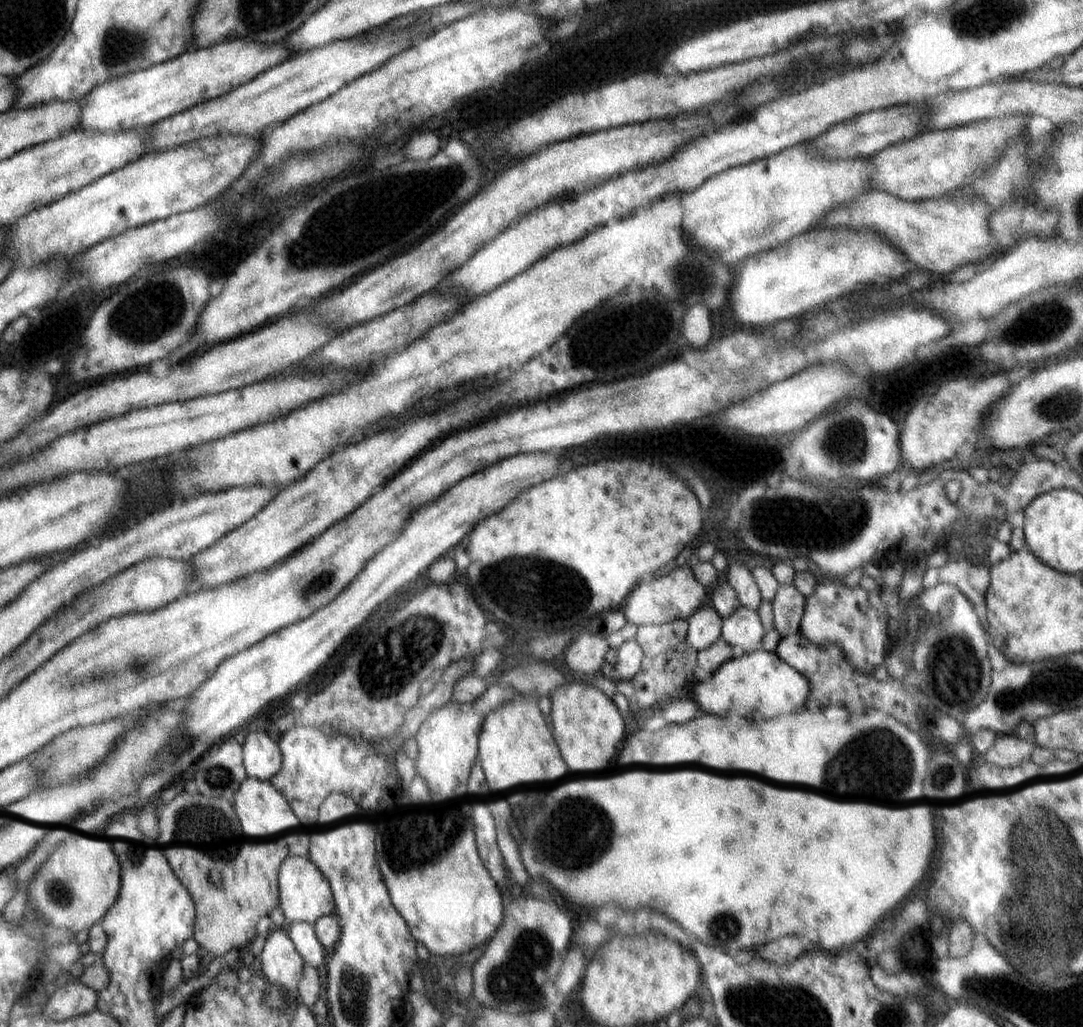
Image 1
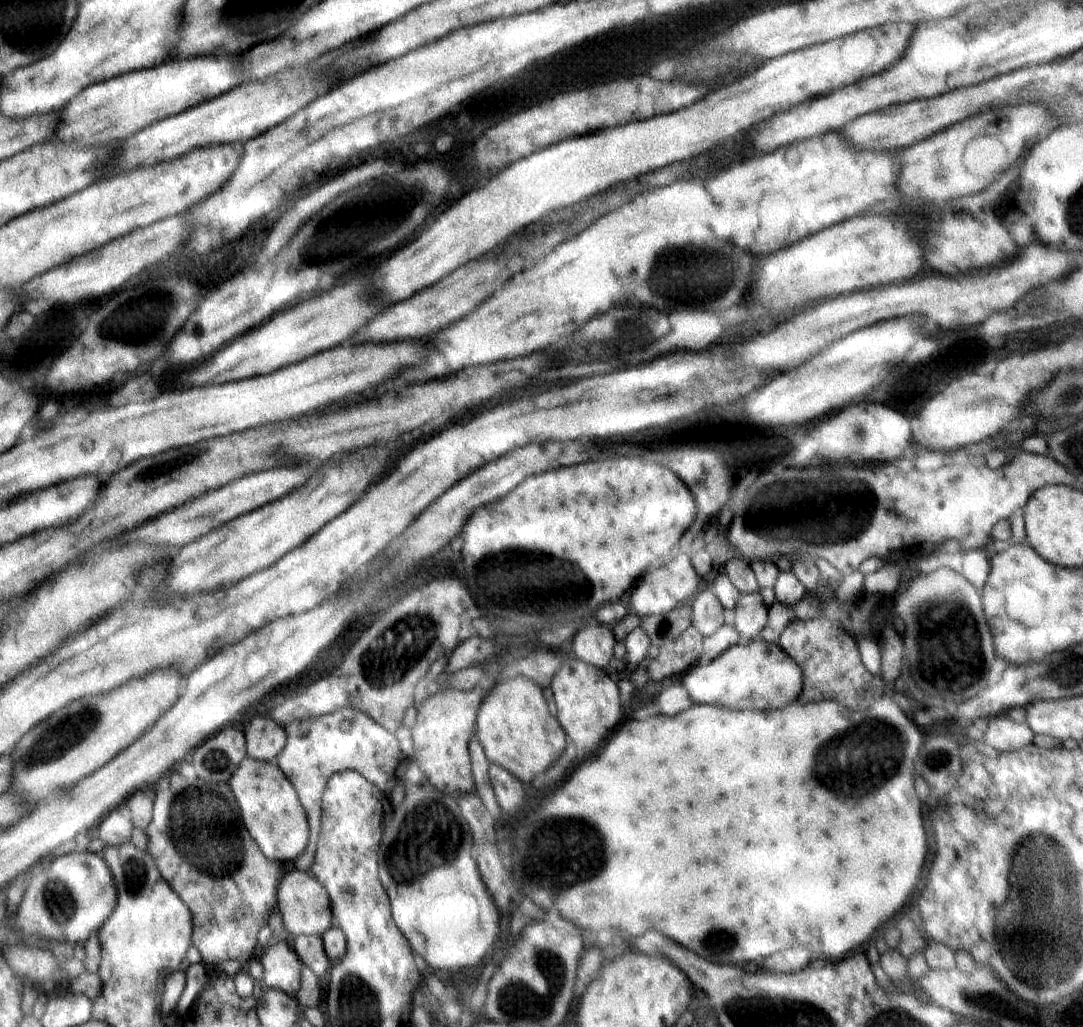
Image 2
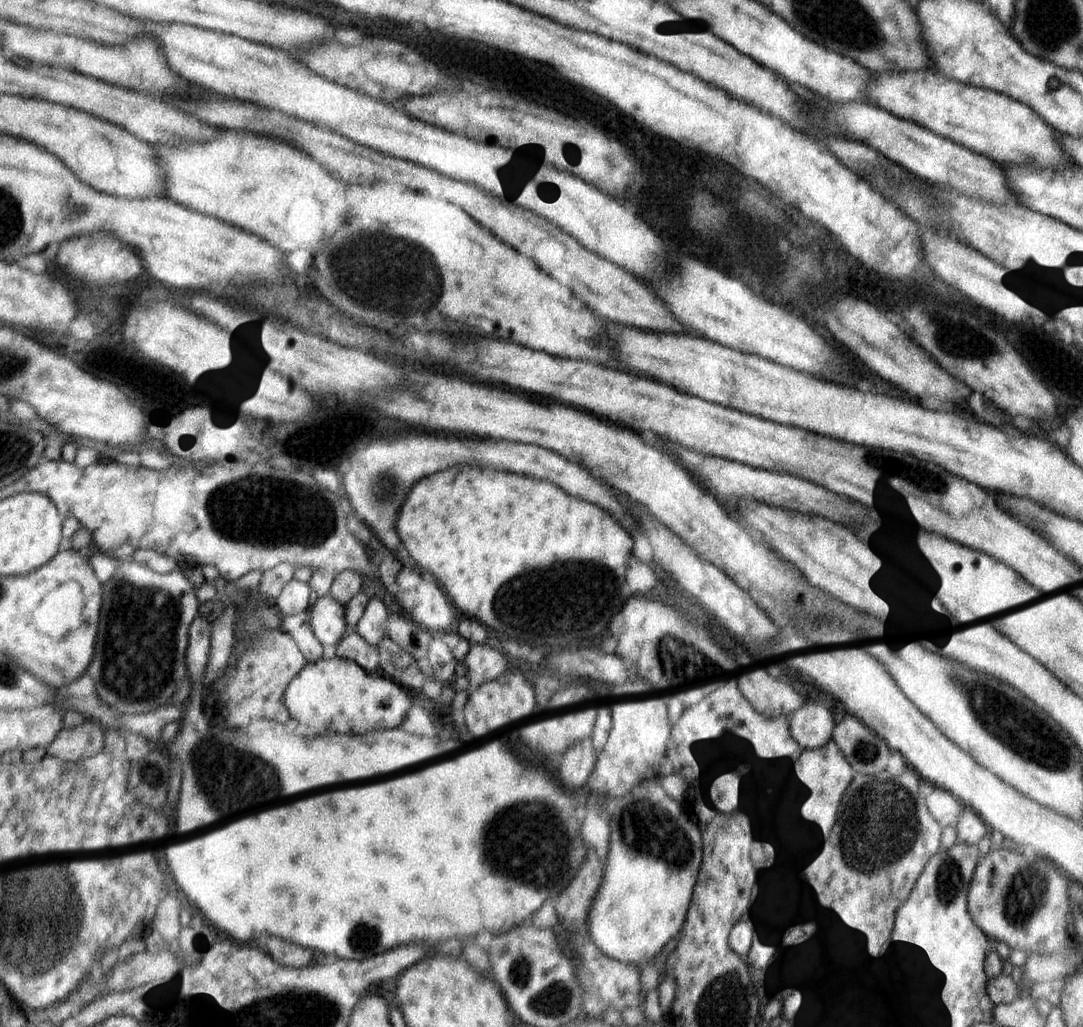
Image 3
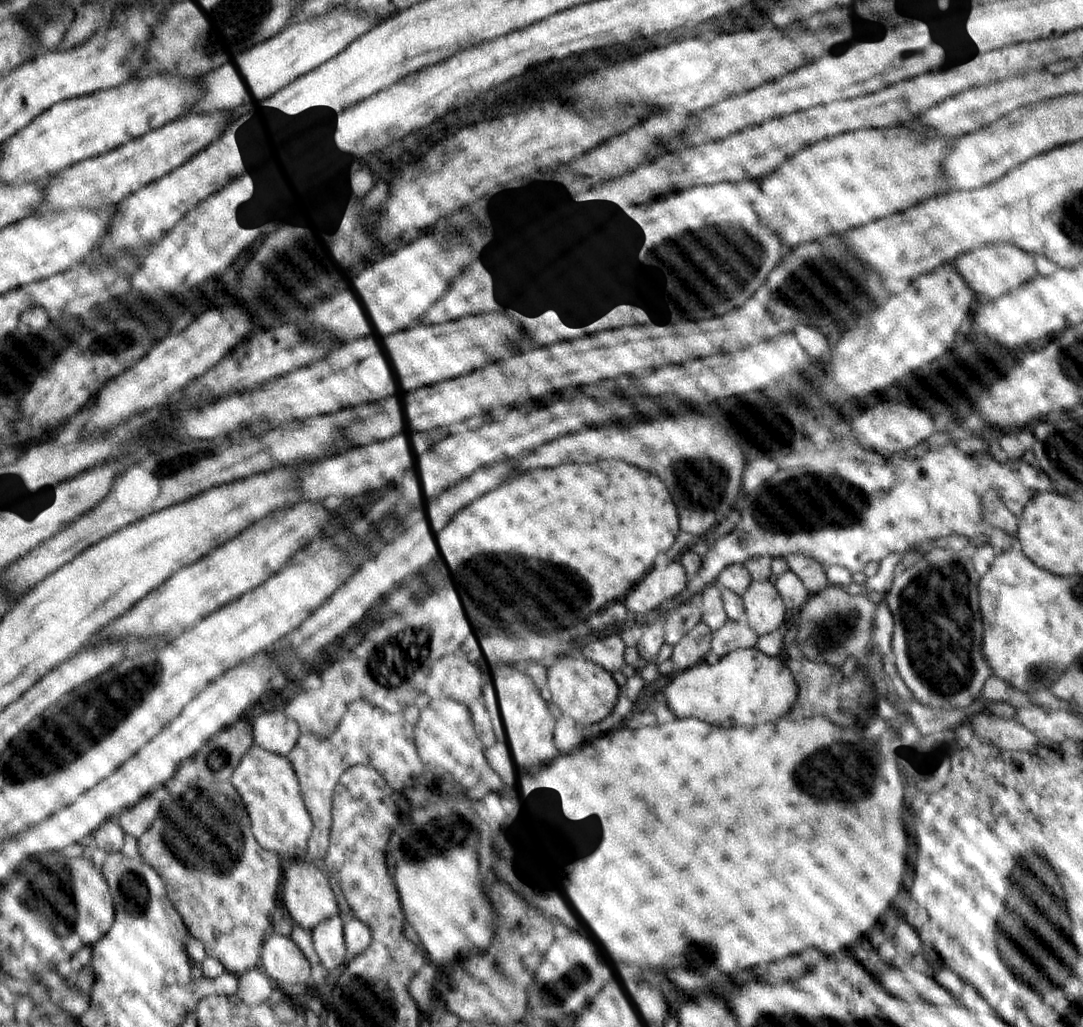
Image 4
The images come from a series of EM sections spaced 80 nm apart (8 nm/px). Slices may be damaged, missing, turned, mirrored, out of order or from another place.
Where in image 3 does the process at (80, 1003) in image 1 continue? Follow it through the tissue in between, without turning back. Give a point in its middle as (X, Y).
(1021, 1017)

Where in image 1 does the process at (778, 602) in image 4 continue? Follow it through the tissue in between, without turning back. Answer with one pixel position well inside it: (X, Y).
(745, 630)

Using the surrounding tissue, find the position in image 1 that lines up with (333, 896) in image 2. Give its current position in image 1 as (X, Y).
(332, 879)

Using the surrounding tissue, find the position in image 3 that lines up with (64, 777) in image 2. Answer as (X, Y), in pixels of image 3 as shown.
(1016, 770)

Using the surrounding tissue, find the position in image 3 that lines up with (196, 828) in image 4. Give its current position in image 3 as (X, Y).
(888, 823)

